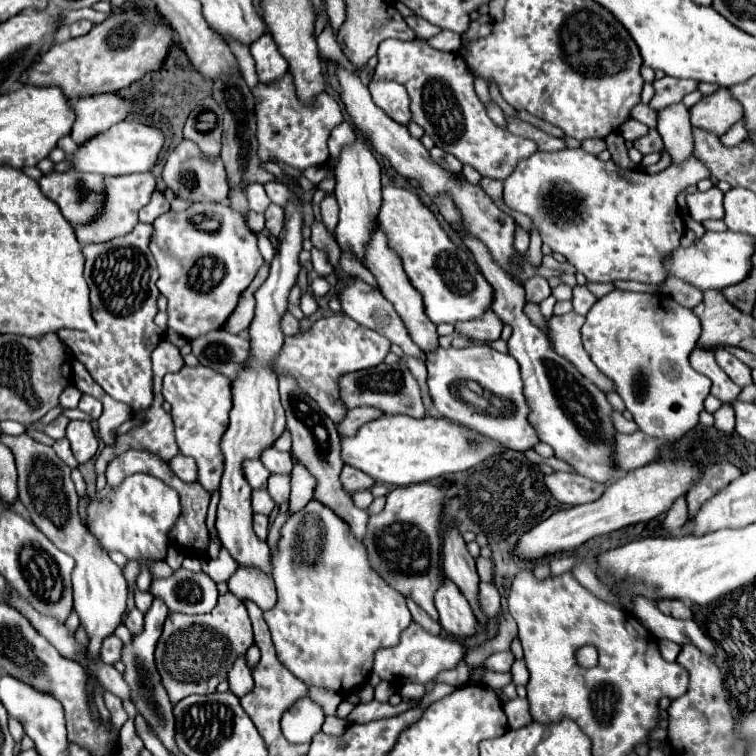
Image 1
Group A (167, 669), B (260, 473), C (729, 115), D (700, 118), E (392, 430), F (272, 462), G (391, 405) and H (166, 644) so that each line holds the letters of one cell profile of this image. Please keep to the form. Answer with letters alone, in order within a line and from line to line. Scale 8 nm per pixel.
A H
B
C D
E
F
G

